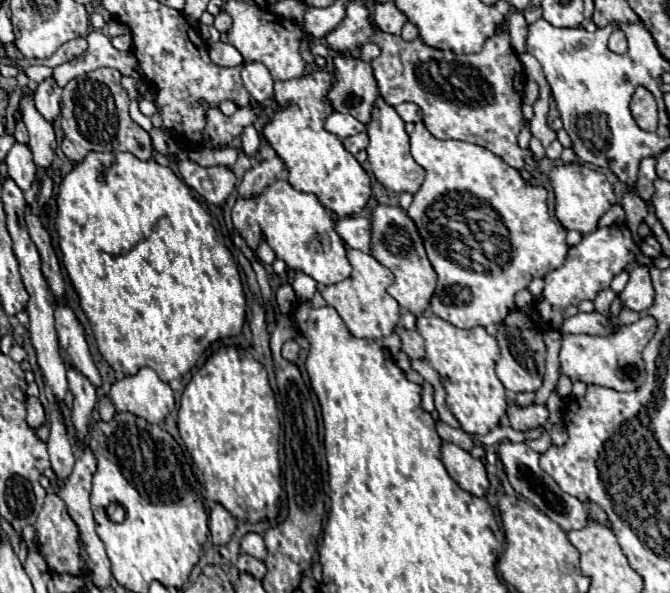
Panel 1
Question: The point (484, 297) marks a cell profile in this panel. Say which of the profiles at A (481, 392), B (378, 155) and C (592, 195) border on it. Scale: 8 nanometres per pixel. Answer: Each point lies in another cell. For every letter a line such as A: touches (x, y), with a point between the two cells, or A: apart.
A: touches (455, 326)
B: touches (417, 163)
C: touches (562, 226)

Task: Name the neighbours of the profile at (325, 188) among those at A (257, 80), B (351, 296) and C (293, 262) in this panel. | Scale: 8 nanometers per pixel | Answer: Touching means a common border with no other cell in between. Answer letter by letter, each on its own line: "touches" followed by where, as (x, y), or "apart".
A: touches (274, 90)
B: apart
C: touches (311, 193)

